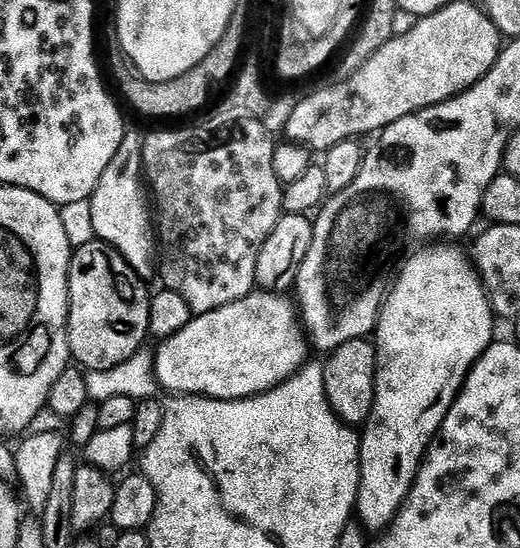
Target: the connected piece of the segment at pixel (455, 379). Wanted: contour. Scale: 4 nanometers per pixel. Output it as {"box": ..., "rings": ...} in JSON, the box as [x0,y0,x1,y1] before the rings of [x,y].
{"box":[356,243,496,531],"rings":[[[434,243],[429,247],[422,247],[419,253],[414,253],[402,265],[402,270],[398,273],[398,278],[393,278],[386,294],[386,300],[382,302],[382,309],[378,313],[378,328],[372,334],[372,344],[374,351],[378,355],[378,370],[374,376],[374,402],[370,417],[366,420],[364,428],[360,433],[360,487],[358,488],[358,503],[356,506],[356,517],[363,529],[367,531],[384,531],[393,523],[394,516],[400,511],[400,507],[406,502],[406,497],[410,494],[412,483],[416,479],[418,469],[422,465],[422,458],[426,456],[426,451],[430,447],[431,441],[438,434],[438,428],[444,423],[452,403],[458,398],[458,393],[462,385],[466,382],[470,368],[482,358],[488,346],[495,340],[494,321],[496,314],[490,305],[490,298],[486,291],[486,286],[482,284],[477,268],[472,260],[471,254],[462,249],[457,249],[454,243]]]}

